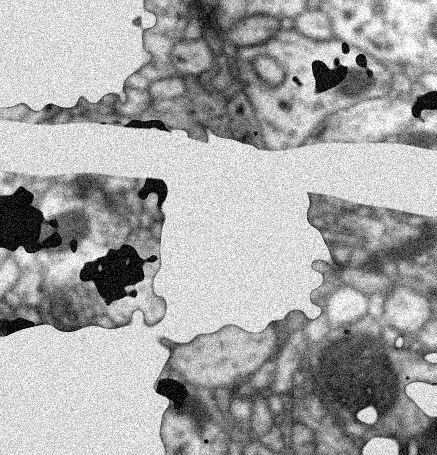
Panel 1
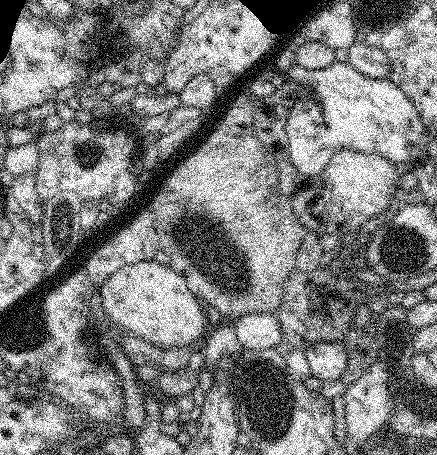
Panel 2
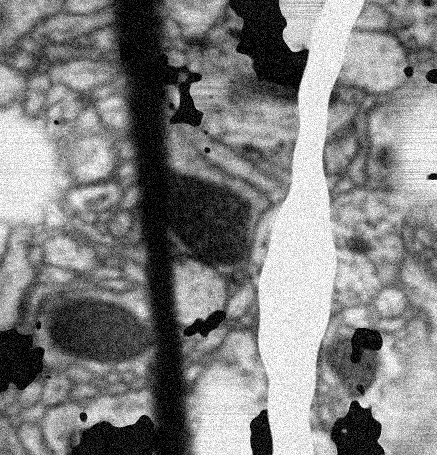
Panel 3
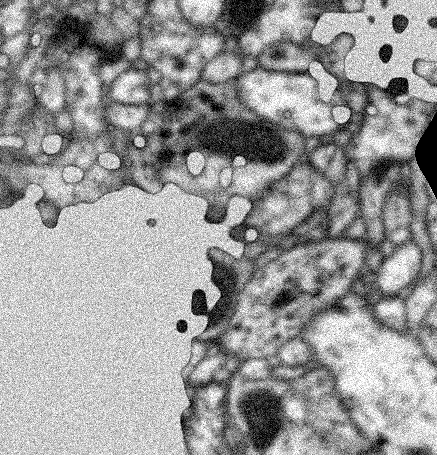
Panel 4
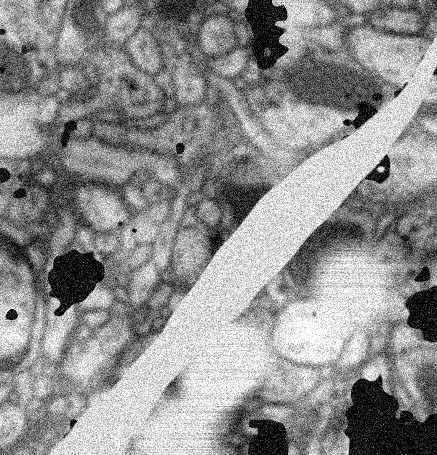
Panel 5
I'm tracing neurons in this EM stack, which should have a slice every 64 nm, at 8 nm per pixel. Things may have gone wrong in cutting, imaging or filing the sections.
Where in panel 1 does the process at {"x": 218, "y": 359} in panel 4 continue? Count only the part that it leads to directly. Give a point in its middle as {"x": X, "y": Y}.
{"x": 346, "y": 303}

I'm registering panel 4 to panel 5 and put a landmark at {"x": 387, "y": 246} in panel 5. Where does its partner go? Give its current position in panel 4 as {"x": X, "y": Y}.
{"x": 259, "y": 288}

